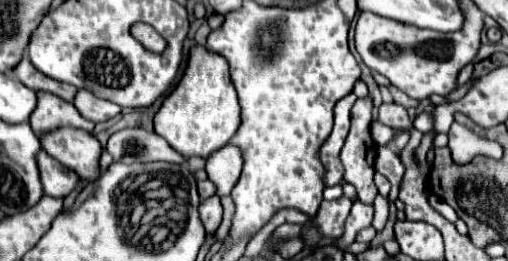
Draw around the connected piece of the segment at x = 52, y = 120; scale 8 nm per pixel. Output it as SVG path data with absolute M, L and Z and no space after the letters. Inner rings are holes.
M49 92L37 94L37 108L31 114L29 122L33 132L43 138L45 134L57 128L79 128L79 130L93 130L95 124L79 114L79 110L71 102L63 102L59 96Z

